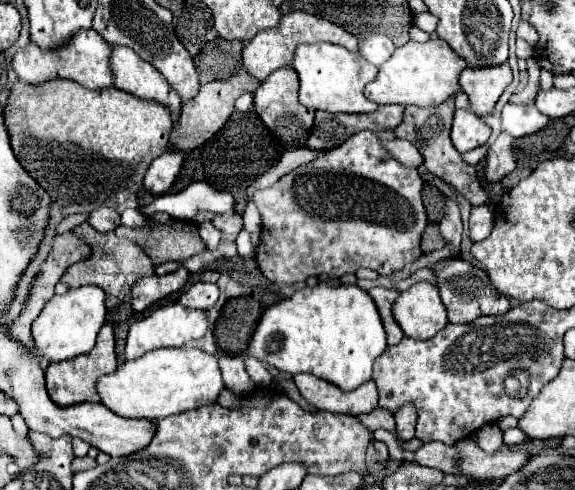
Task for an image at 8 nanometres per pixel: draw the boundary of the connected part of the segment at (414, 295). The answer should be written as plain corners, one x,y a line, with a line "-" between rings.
427,282
403,290
393,304
393,316
409,338
431,338
449,322
439,290

